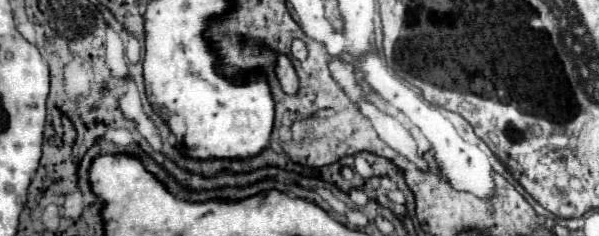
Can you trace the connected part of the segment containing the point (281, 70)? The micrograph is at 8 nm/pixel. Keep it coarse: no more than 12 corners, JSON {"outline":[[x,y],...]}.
{"outline":[[277,58],[277,78],[287,94],[297,92],[291,60]]}

